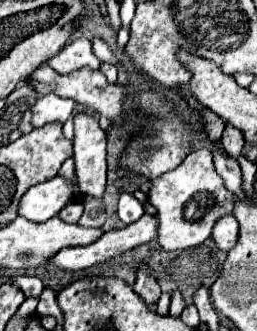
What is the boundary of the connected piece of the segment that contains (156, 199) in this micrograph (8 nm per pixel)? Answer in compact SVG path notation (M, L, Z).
M208 148L190 152L178 168L150 180L150 184L152 186L148 192L148 202L158 210L158 244L166 252L186 250L202 244L206 238L210 238L214 220L218 220L218 216L232 214L232 206L236 200L236 196L226 190L224 180L214 170L212 152Z

